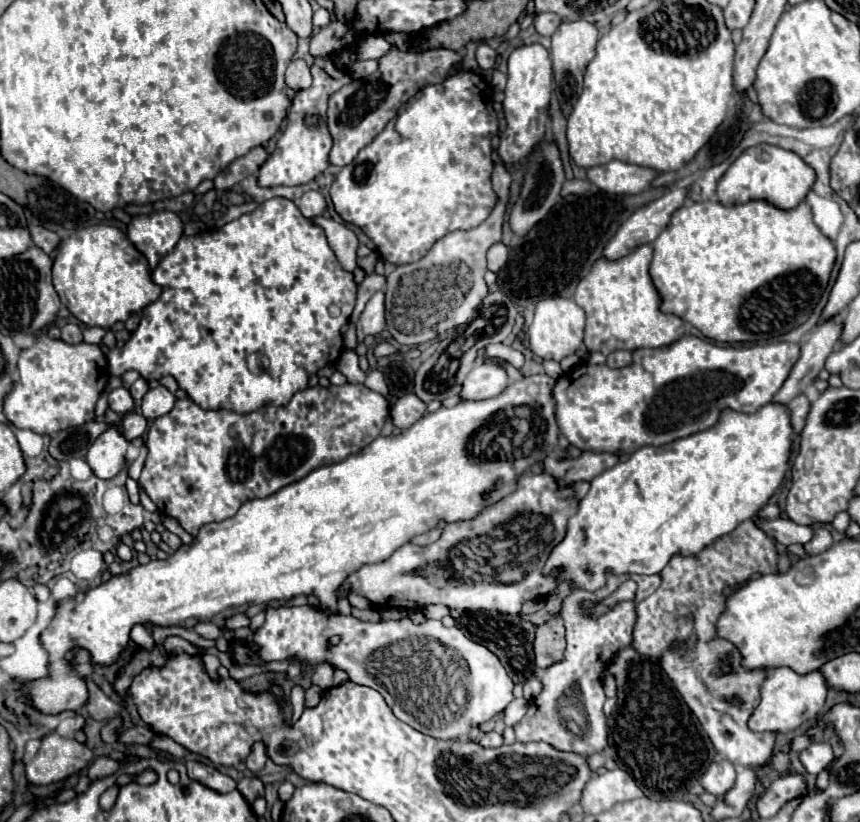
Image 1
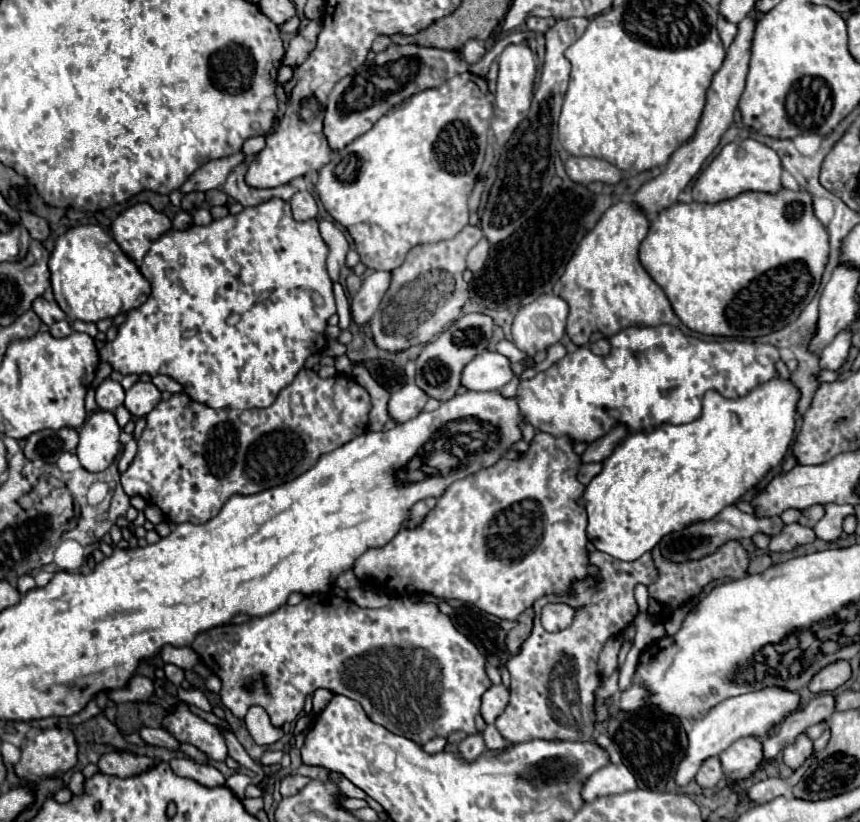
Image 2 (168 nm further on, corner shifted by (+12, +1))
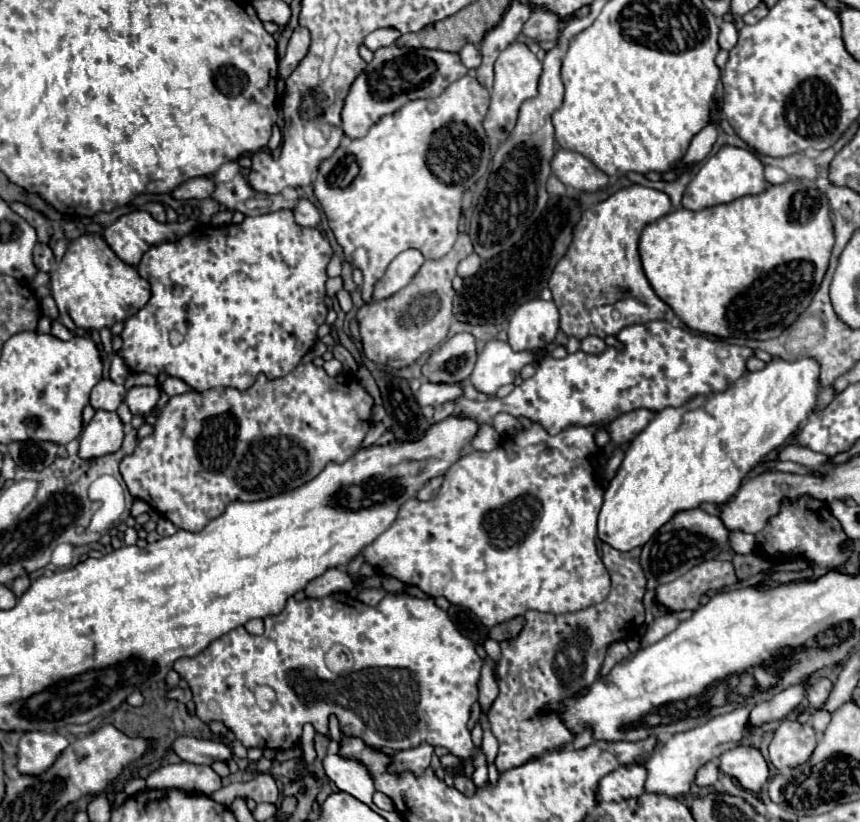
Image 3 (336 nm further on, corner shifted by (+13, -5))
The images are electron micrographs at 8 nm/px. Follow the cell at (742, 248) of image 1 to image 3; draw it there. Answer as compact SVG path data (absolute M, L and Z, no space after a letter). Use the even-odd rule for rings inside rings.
M793 179L783 185L769 185L761 195L739 197L725 205L701 211L677 209L643 229L639 241L643 271L655 293L691 331L715 337L773 339L809 307L823 281L835 243L829 213L829 201L815 189L813 181Z

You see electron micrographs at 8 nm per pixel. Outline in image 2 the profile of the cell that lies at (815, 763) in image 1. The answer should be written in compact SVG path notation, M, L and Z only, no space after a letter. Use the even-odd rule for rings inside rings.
M802 733L802 735L798 735L798 739L792 745L784 747L782 761L790 769L798 769L810 755L812 755L812 741L810 741L810 737L806 733Z

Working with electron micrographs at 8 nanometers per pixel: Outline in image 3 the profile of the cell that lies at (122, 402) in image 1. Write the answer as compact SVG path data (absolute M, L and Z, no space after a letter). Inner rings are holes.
M111 379L99 381L91 391L91 405L93 409L115 411L125 399L125 387L113 383Z

